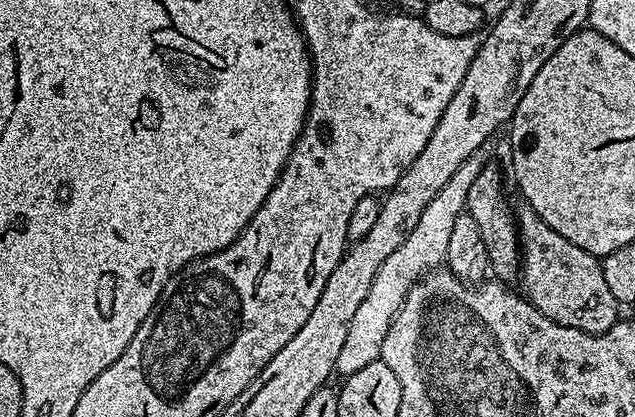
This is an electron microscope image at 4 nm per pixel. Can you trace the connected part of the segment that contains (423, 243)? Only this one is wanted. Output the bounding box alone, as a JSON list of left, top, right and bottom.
[335,148,489,378]

